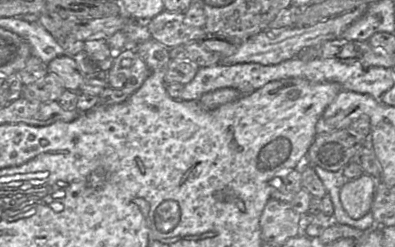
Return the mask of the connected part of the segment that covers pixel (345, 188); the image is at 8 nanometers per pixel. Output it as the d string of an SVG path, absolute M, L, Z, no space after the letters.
M366 173L345 182L340 191L340 201L349 217L360 219L371 211L376 182Z

